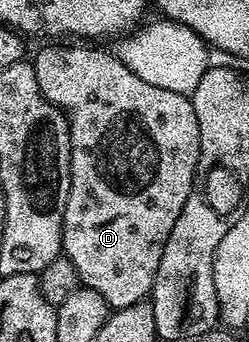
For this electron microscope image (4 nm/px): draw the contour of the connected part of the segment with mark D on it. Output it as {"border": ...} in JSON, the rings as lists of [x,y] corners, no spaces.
{"border":[[[48,42],[48,45],[30,60],[34,74],[38,78],[38,90],[47,100],[59,108],[68,118],[70,130],[70,194],[66,198],[66,214],[62,222],[62,252],[74,266],[80,276],[80,283],[90,290],[98,290],[108,303],[109,309],[134,306],[140,300],[148,300],[152,291],[154,274],[158,274],[158,262],[162,262],[162,250],[166,246],[166,238],[170,238],[170,230],[174,230],[174,222],[178,222],[178,214],[182,214],[182,206],[186,206],[186,198],[190,198],[190,190],[194,182],[194,174],[198,166],[200,153],[200,135],[198,134],[198,118],[194,118],[194,106],[187,95],[175,92],[172,86],[150,86],[150,82],[142,82],[134,70],[130,70],[120,60],[119,55],[103,52],[100,46],[83,48],[80,42]]]}

